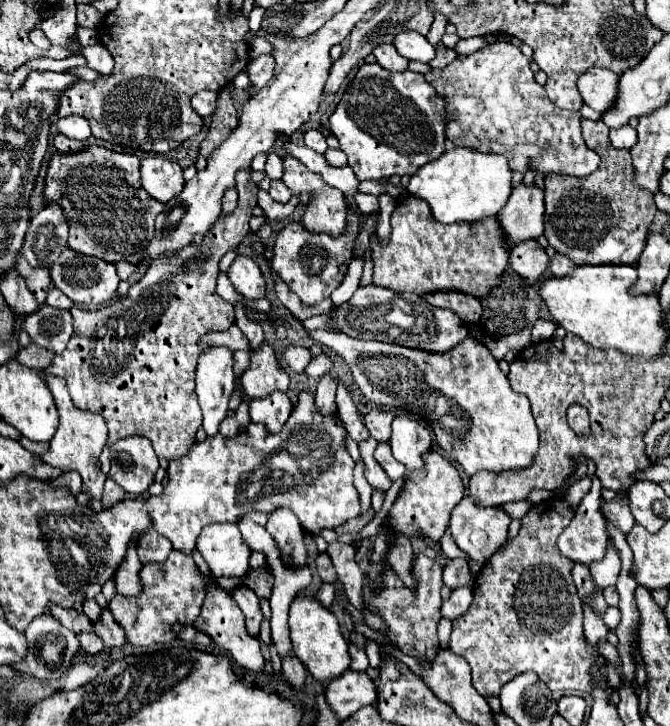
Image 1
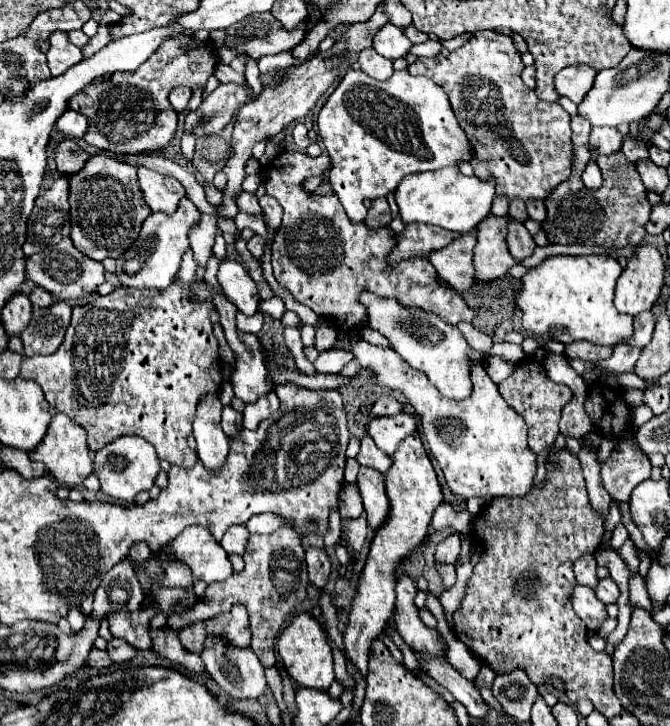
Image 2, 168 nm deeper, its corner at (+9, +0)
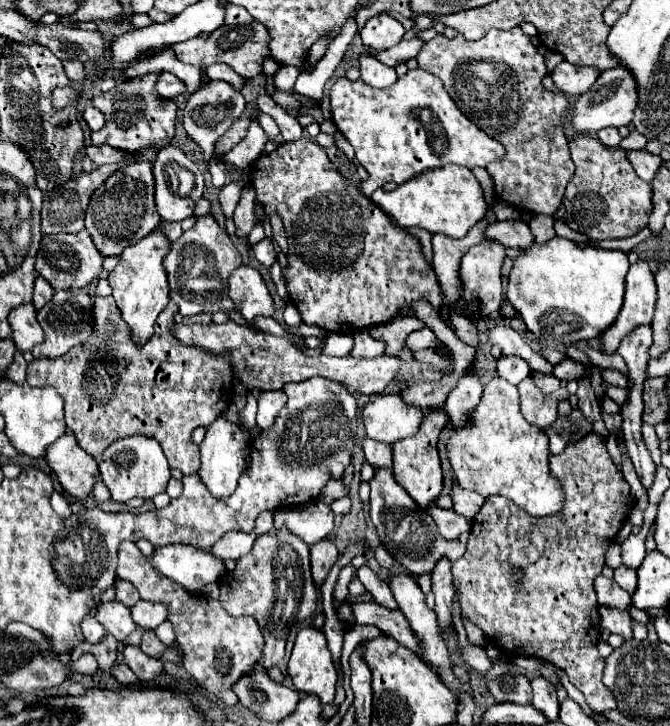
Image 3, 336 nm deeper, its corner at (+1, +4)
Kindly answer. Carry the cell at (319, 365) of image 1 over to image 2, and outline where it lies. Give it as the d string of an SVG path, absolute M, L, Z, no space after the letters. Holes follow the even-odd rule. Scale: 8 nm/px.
M325 350L319 354L319 358L315 360L315 370L317 372L325 372L325 374L333 374L333 372L341 372L343 366L347 362L351 362L355 356L351 350Z

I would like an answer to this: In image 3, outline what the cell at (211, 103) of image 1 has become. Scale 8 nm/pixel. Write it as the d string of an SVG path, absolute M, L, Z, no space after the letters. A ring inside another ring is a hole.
M161 72L161 78L157 82L157 92L165 98L177 98L187 94L187 86L185 82L181 82L175 74L171 72Z

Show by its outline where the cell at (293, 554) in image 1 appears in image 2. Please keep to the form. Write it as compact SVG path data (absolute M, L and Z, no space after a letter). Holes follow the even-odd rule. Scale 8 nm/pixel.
M287 528L285 534L273 532L269 536L255 536L247 542L247 552L243 554L245 568L237 574L231 574L225 582L209 584L205 590L205 596L195 604L193 610L171 614L165 622L167 628L183 628L191 622L213 618L215 614L227 612L233 604L243 604L249 612L251 620L251 632L253 632L253 652L261 660L265 668L271 668L275 658L275 640L281 634L281 628L285 626L287 618L293 614L293 610L307 598L307 566L305 566L305 550L301 546L301 538L295 530Z

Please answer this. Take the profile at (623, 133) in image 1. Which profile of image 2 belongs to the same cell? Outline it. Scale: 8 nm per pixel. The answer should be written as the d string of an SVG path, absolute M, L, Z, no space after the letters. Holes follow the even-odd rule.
M593 128L589 146L595 154L613 154L621 150L623 136L619 134L617 128Z

